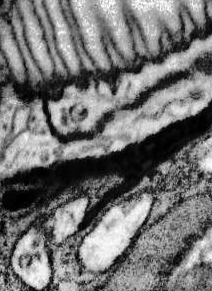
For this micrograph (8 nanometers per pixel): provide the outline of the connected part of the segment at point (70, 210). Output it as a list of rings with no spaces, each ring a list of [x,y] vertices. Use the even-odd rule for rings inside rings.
[[[78,196],[78,198],[62,204],[60,208],[56,208],[52,214],[50,244],[60,246],[64,240],[74,236],[82,228],[84,220],[86,220],[86,212],[88,212],[86,196]]]

